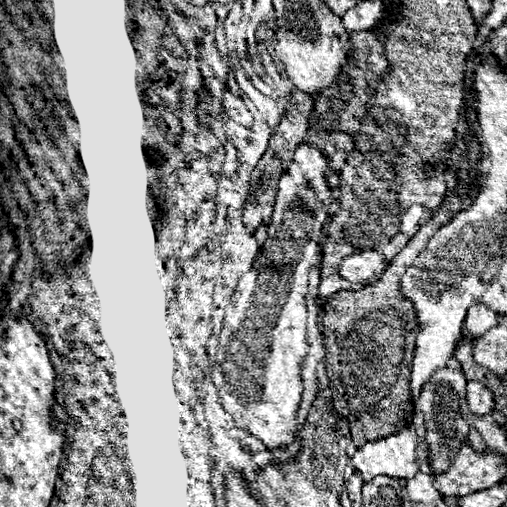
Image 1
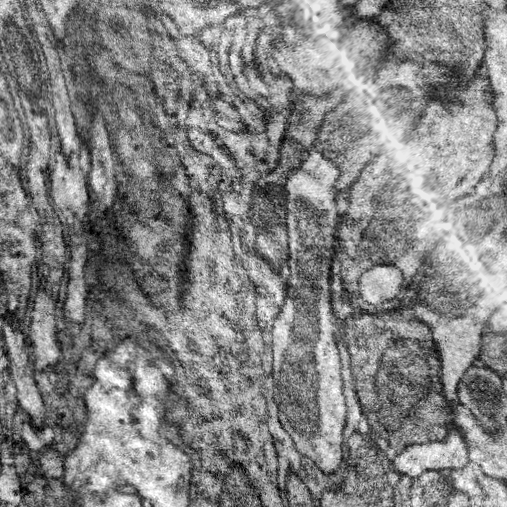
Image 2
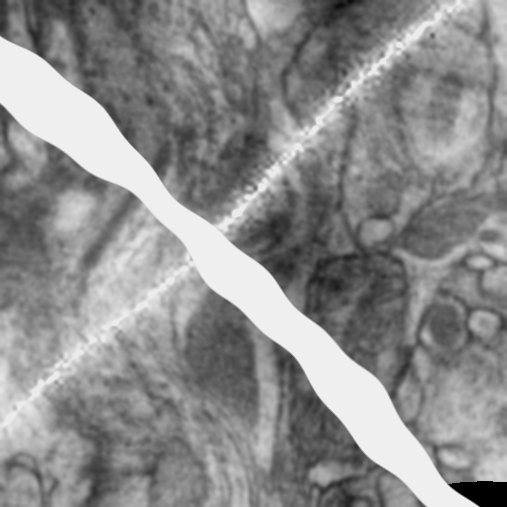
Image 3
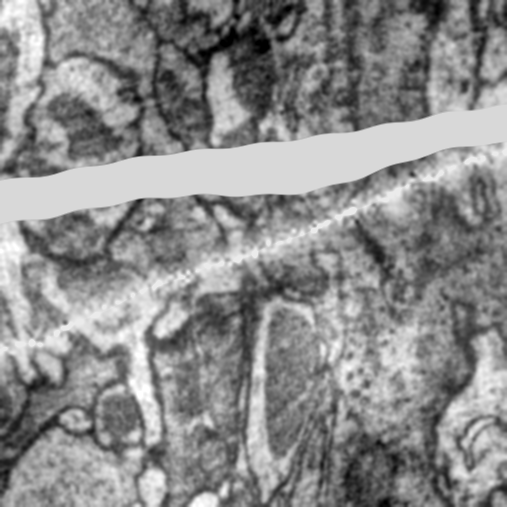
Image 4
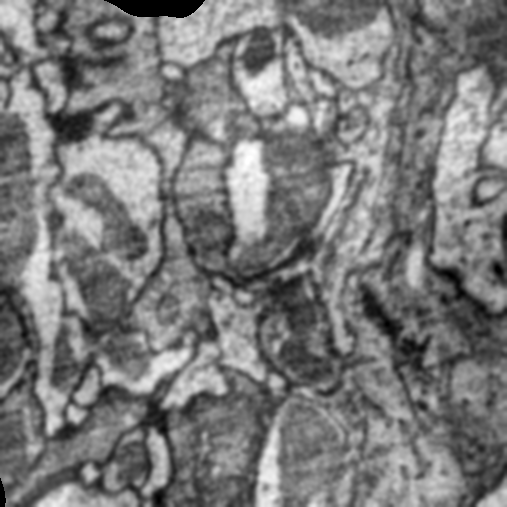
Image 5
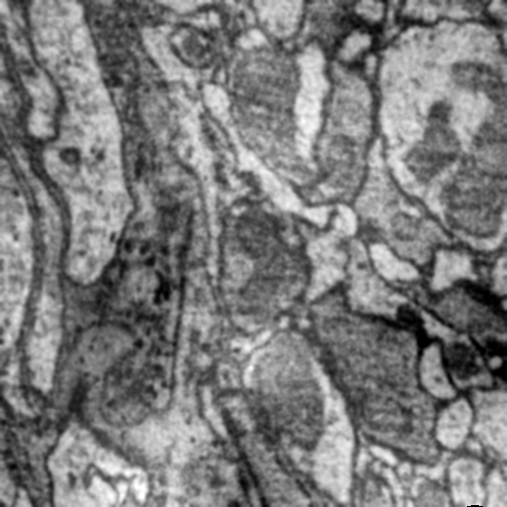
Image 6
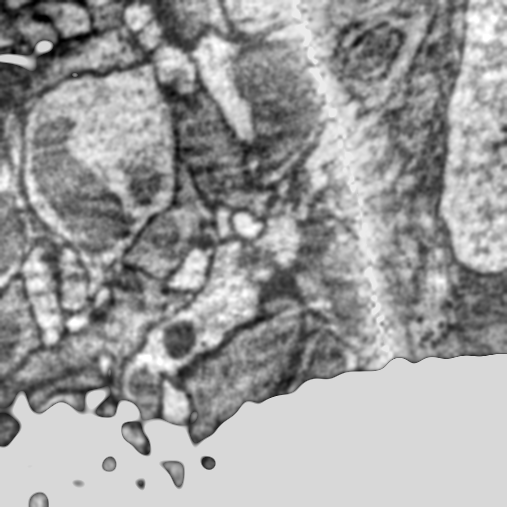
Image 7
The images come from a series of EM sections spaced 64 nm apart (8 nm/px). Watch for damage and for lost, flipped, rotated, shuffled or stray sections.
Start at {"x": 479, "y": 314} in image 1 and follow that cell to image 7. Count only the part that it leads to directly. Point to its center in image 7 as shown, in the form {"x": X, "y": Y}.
{"x": 72, "y": 277}

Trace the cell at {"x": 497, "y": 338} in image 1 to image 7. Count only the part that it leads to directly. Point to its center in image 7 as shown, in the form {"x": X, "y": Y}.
{"x": 74, "y": 323}

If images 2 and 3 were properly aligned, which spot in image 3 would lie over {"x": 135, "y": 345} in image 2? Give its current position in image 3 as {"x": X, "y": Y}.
{"x": 22, "y": 303}

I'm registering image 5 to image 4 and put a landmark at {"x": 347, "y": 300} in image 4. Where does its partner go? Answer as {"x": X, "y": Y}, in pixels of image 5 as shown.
{"x": 360, "y": 386}

